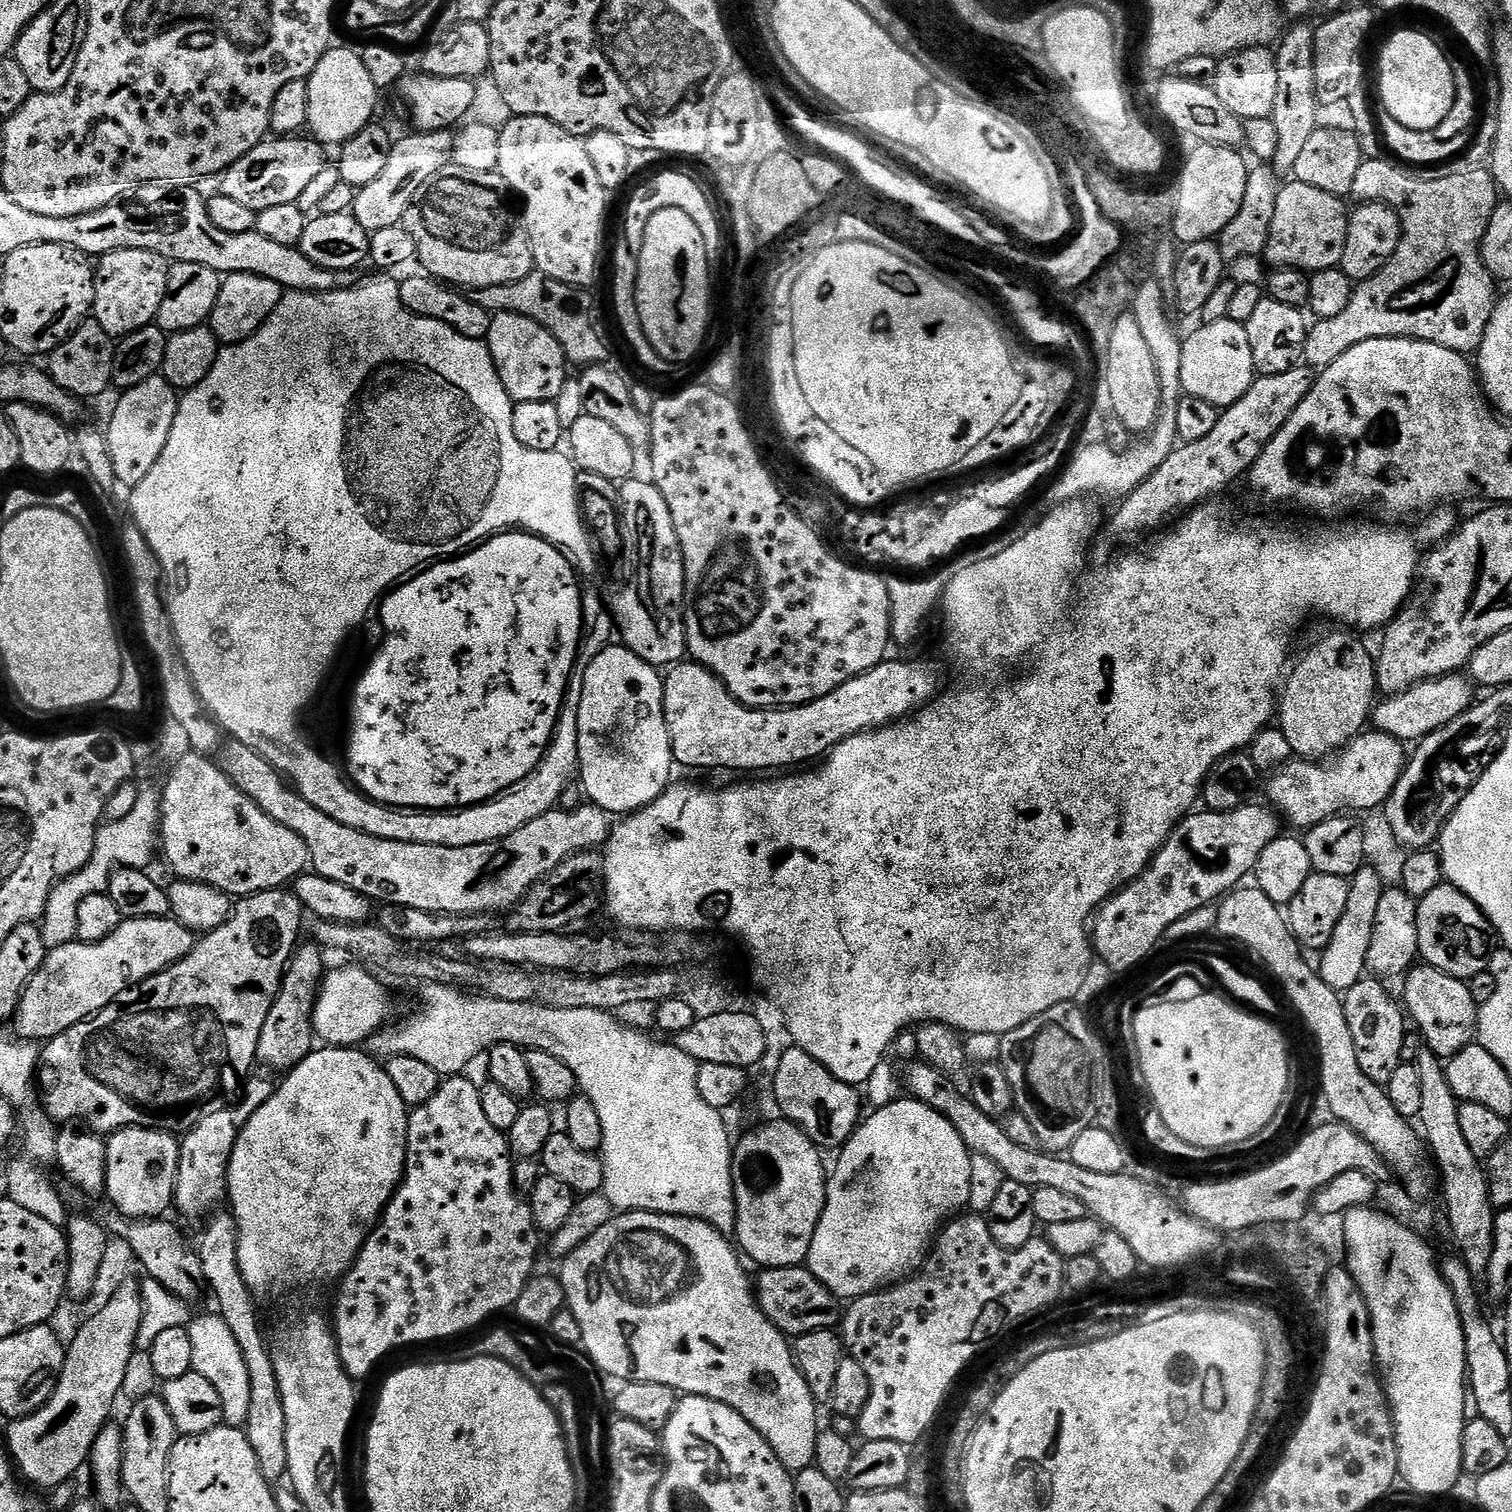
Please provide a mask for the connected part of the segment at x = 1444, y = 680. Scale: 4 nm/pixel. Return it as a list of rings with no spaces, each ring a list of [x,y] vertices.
[[[1460,674],[1424,680],[1421,684],[1416,684],[1405,692],[1399,692],[1396,696],[1381,699],[1373,707],[1370,717],[1371,727],[1378,732],[1388,732],[1395,740],[1401,742],[1409,742],[1408,740],[1419,742],[1434,730],[1442,730],[1442,726],[1454,722],[1454,718],[1458,718],[1473,707],[1471,687],[1473,688],[1473,685]]]

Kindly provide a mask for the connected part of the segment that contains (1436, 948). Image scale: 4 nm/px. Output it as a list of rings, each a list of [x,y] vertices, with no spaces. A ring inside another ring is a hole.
[[[1442,882],[1430,890],[1430,894],[1419,897],[1416,930],[1420,947],[1418,956],[1427,967],[1437,968],[1465,982],[1487,969],[1490,949],[1494,944],[1492,923],[1472,899],[1454,885]]]

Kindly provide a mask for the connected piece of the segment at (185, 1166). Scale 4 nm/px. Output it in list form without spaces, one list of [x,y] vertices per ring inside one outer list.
[[[253,1075],[243,1085],[239,1093],[240,1101],[237,1104],[232,1104],[229,1108],[216,1106],[205,1111],[183,1133],[180,1140],[174,1197],[175,1207],[177,1209],[180,1207],[182,1215],[207,1217],[217,1207],[215,1204],[225,1199],[228,1191],[228,1163],[232,1157],[234,1142],[238,1142],[238,1134],[246,1126],[246,1122],[270,1099],[274,1091],[274,1084],[271,1084],[266,1077],[255,1076]]]

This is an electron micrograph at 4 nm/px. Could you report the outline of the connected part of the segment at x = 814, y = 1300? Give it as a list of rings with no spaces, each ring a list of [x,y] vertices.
[[[807,1267],[766,1268],[759,1274],[760,1281],[755,1281],[754,1291],[760,1301],[760,1308],[785,1336],[795,1338],[807,1332],[837,1327],[842,1316],[841,1301]]]

